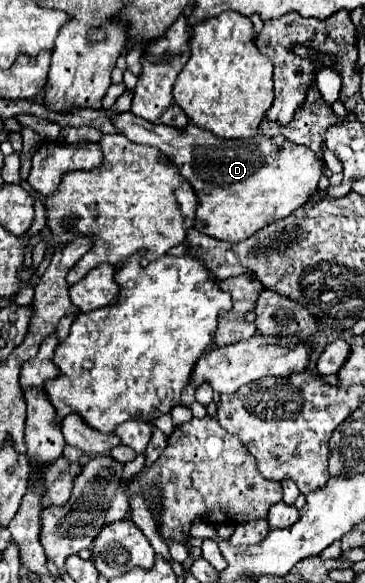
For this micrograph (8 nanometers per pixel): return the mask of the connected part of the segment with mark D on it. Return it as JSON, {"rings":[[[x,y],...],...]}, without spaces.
{"rings":[[[119,112],[117,116],[113,116],[113,126],[117,128],[117,132],[121,132],[123,136],[127,136],[129,140],[133,140],[135,144],[149,144],[155,148],[161,148],[163,154],[167,154],[179,168],[179,172],[183,174],[183,178],[187,178],[191,182],[191,186],[197,192],[199,198],[199,208],[197,208],[197,230],[219,238],[219,240],[227,240],[227,242],[241,242],[245,238],[249,238],[253,232],[261,230],[263,226],[289,216],[291,212],[295,212],[297,208],[301,208],[303,204],[307,204],[311,200],[311,196],[317,192],[317,184],[319,178],[325,172],[325,162],[315,156],[309,148],[301,146],[301,144],[291,144],[289,140],[285,140],[283,136],[253,136],[253,138],[239,138],[239,140],[225,140],[219,138],[211,132],[205,132],[201,128],[197,128],[195,124],[187,124],[185,128],[175,128],[175,126],[167,126],[167,124],[153,124],[147,120],[141,120],[139,116],[135,116],[133,112]]]}

